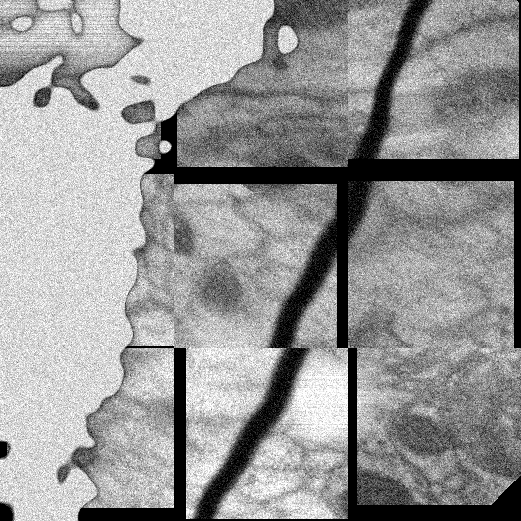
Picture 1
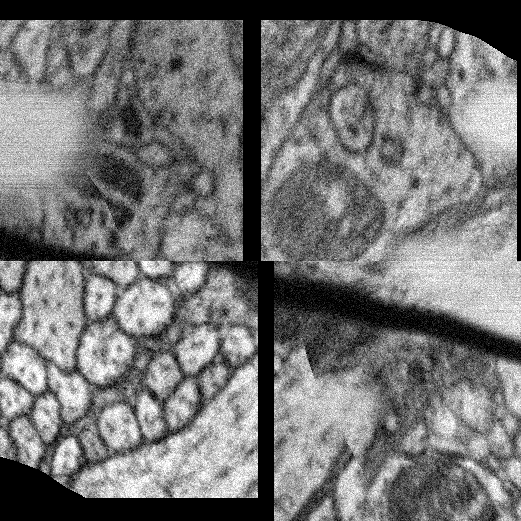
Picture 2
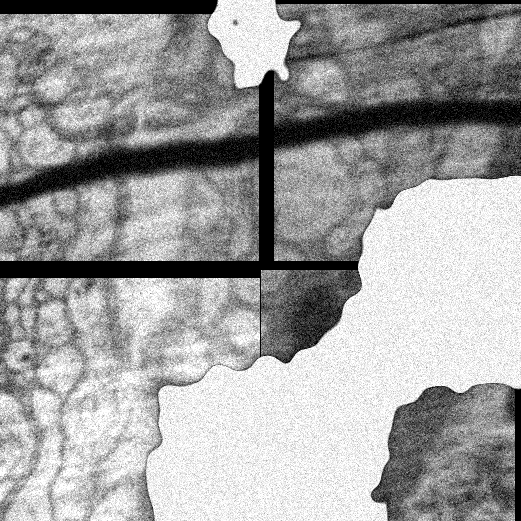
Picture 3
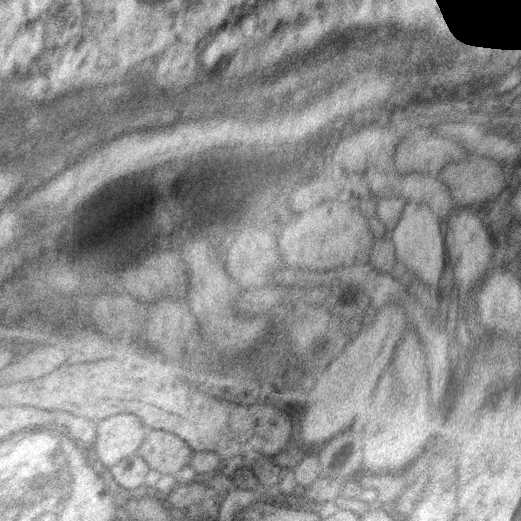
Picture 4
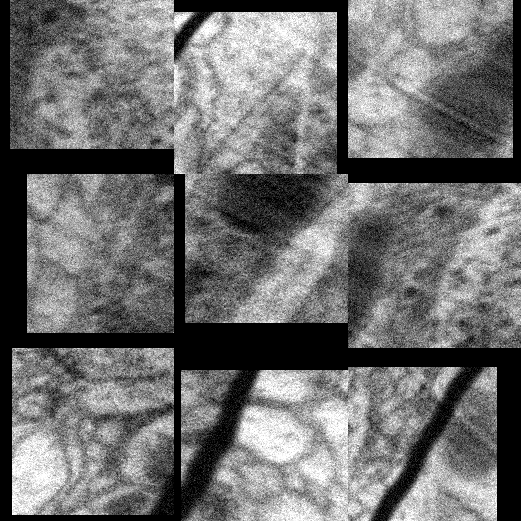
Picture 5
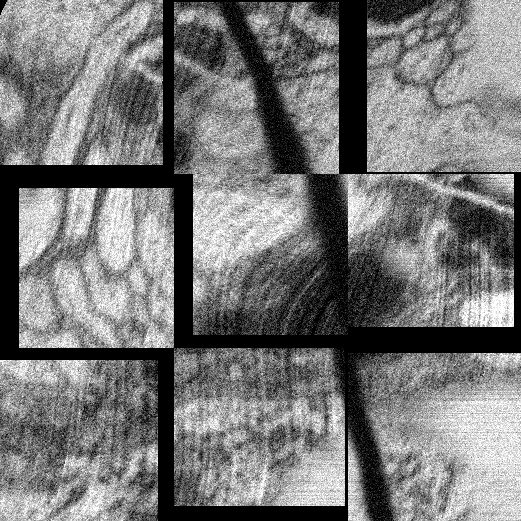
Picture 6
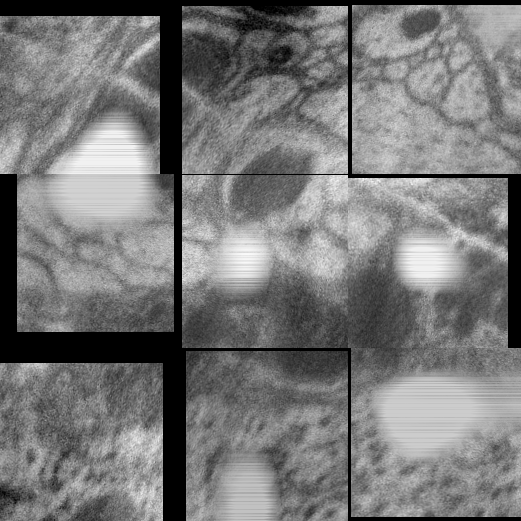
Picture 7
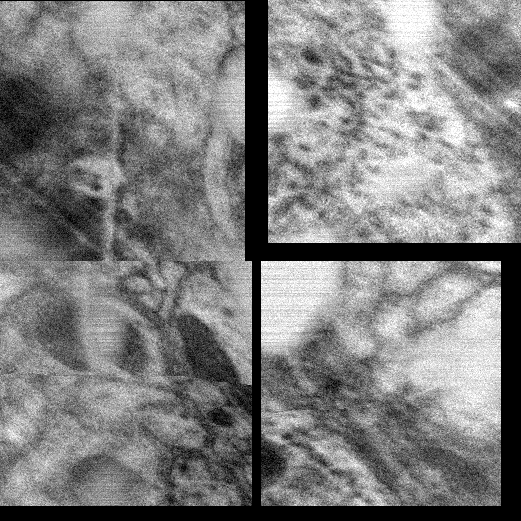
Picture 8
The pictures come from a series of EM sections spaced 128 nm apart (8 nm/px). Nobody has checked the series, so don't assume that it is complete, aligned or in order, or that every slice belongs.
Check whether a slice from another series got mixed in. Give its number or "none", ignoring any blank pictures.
2

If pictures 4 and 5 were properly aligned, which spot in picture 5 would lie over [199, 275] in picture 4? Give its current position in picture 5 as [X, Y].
[393, 125]

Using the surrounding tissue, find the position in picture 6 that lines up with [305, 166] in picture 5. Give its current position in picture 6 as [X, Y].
[499, 213]

